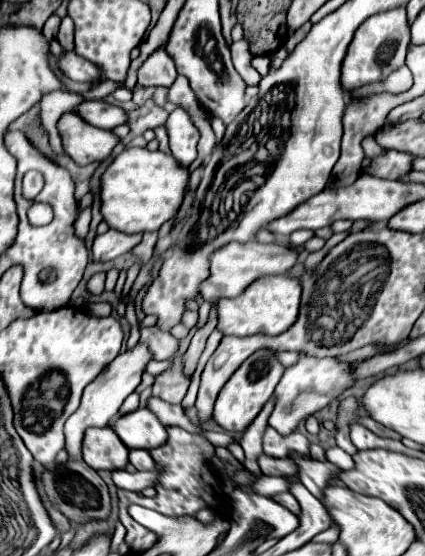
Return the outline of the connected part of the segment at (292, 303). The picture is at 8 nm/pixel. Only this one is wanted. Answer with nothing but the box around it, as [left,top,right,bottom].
[218,275,302,337]

